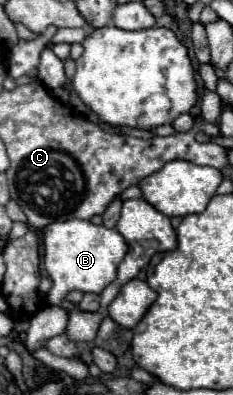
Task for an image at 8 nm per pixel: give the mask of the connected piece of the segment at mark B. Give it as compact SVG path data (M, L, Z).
M70 219L70 221L56 221L50 223L44 229L44 267L54 281L54 287L48 293L48 303L50 305L60 305L66 297L68 291L82 291L82 293L102 293L106 285L110 285L116 279L116 269L118 263L124 259L128 247L122 235L116 229L108 229L104 225L94 225L84 219Z

